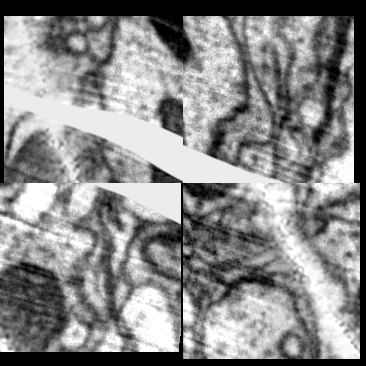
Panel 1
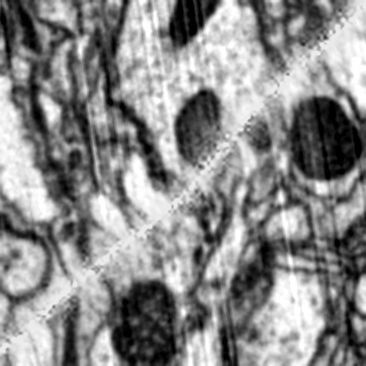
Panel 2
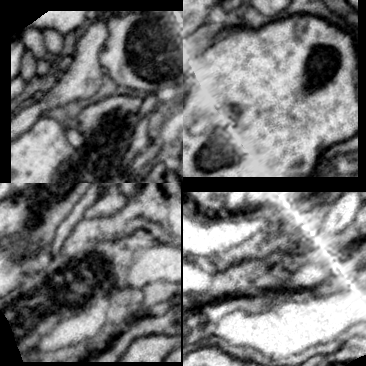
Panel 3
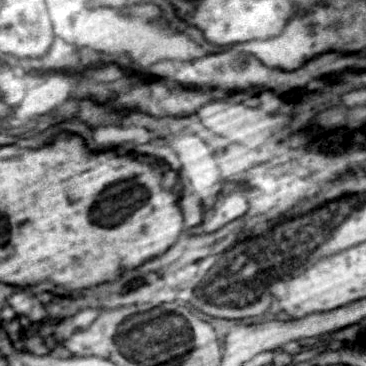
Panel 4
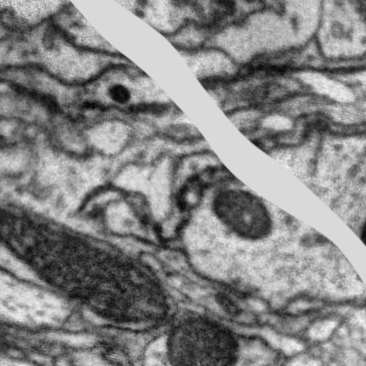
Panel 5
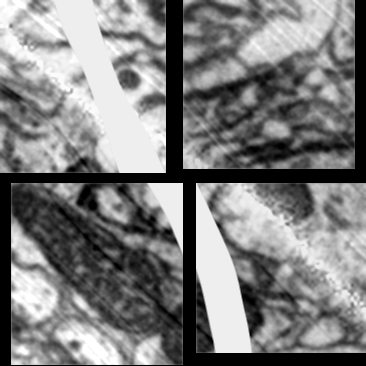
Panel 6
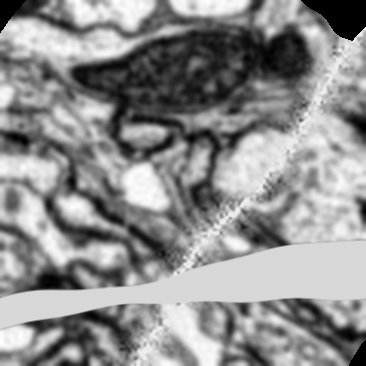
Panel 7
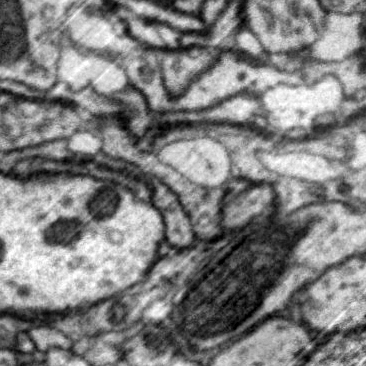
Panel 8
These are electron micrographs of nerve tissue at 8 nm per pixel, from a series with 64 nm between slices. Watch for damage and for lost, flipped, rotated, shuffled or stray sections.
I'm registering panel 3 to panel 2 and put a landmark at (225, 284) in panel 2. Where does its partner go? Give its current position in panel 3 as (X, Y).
(78, 193)

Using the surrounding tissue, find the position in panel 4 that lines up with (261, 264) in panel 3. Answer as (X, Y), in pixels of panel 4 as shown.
(140, 93)

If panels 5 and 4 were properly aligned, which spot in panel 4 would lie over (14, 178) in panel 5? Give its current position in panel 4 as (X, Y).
(340, 167)

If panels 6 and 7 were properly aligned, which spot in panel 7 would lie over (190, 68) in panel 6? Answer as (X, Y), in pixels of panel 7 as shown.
(111, 262)

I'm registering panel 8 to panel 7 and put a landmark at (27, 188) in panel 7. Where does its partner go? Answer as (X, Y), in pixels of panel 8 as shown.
(292, 85)

